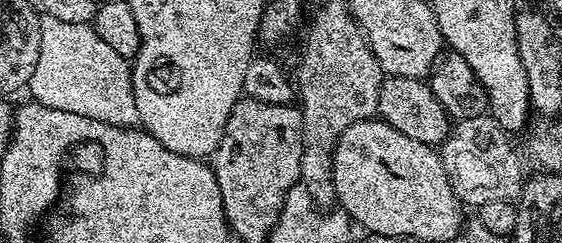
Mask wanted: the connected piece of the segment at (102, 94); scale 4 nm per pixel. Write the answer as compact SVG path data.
M40 17L39 26L41 27L41 51L37 55L37 67L33 67L33 75L29 82L29 90L31 89L30 96L42 103L45 107L53 107L57 111L69 111L73 115L85 115L85 119L97 119L101 123L109 123L110 125L134 126L138 122L139 116L137 115L137 103L133 99L131 65L129 64L128 58L117 55L117 51L113 51L113 47L109 47L109 43L101 40L101 35L97 35L97 31L91 25L64 23L62 19Z

